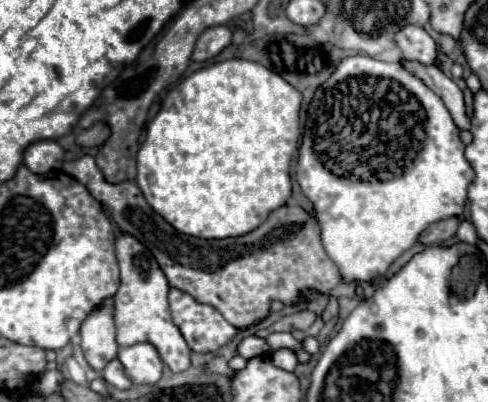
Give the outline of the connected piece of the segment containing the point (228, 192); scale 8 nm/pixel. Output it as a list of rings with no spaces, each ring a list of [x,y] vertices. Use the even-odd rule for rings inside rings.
[[[224,60],[224,62],[216,62],[212,66],[200,68],[198,72],[190,74],[186,80],[182,80],[178,86],[174,86],[162,108],[156,116],[148,122],[146,128],[146,140],[138,150],[138,176],[136,176],[136,184],[140,186],[142,194],[146,196],[146,202],[168,222],[172,224],[178,232],[188,234],[188,236],[198,236],[198,238],[230,238],[230,236],[242,236],[252,232],[254,228],[258,228],[272,210],[280,208],[282,204],[286,204],[286,200],[292,194],[292,180],[290,180],[290,160],[292,154],[298,148],[298,136],[300,136],[300,104],[302,104],[302,94],[288,84],[280,74],[264,68],[258,62],[250,62],[250,60]]]

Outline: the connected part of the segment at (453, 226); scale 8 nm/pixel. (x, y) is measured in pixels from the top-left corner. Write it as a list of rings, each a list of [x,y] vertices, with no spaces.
[[[452,216],[452,218],[446,218],[446,220],[438,220],[438,222],[430,224],[426,228],[426,232],[420,234],[418,242],[420,244],[440,244],[444,240],[450,240],[456,234],[458,224],[460,224],[458,216]]]

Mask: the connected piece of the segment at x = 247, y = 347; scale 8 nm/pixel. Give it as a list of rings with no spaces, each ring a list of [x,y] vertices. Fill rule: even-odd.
[[[246,336],[246,338],[242,338],[242,342],[238,344],[236,352],[238,352],[240,356],[244,356],[244,358],[252,358],[252,356],[260,356],[260,352],[268,352],[268,354],[270,354],[272,350],[270,350],[270,346],[266,344],[264,338]]]

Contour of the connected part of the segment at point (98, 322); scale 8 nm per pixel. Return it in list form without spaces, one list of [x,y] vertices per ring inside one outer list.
[[[106,300],[100,310],[92,312],[82,328],[82,352],[86,362],[96,370],[102,372],[104,366],[116,358],[118,344],[114,332],[114,316],[112,316],[112,300]]]

